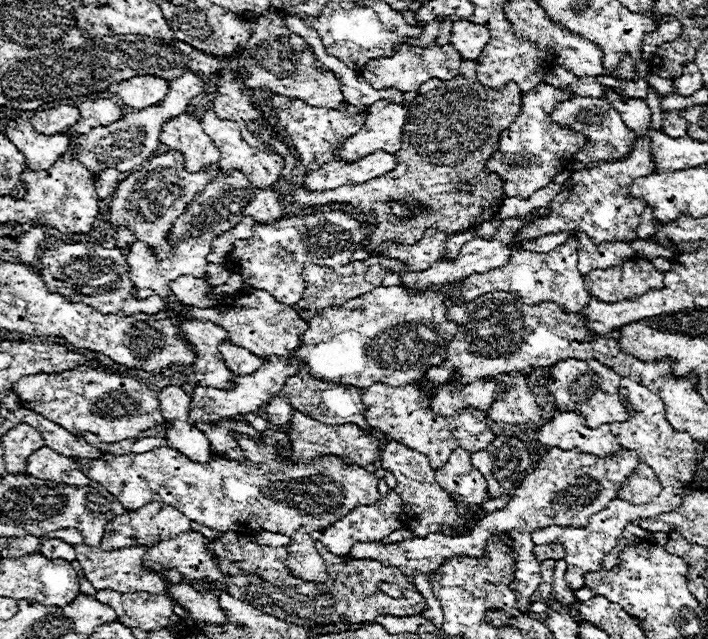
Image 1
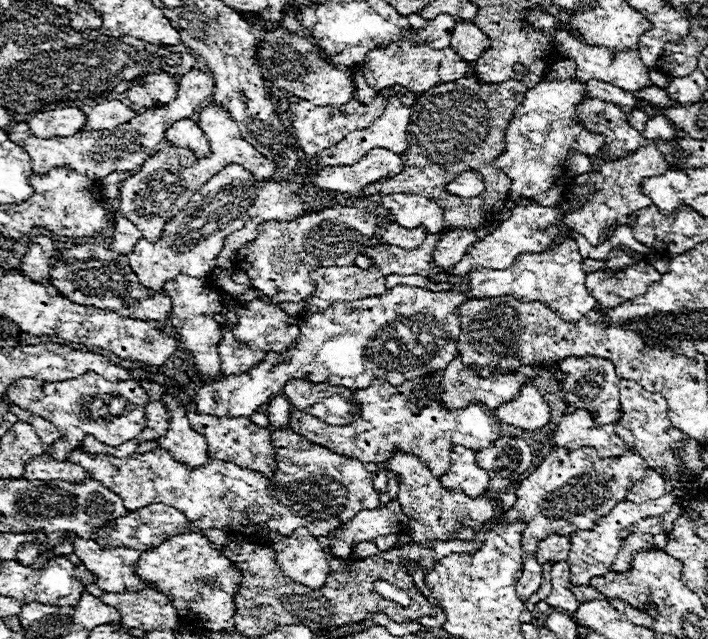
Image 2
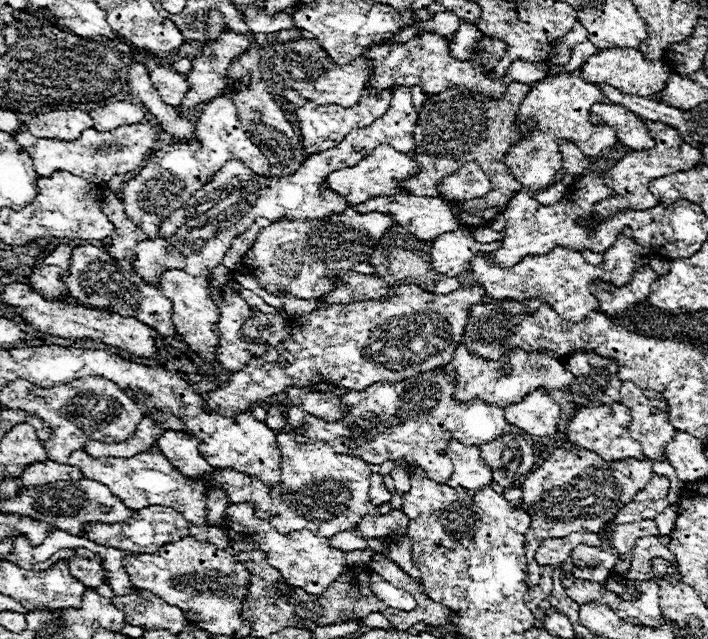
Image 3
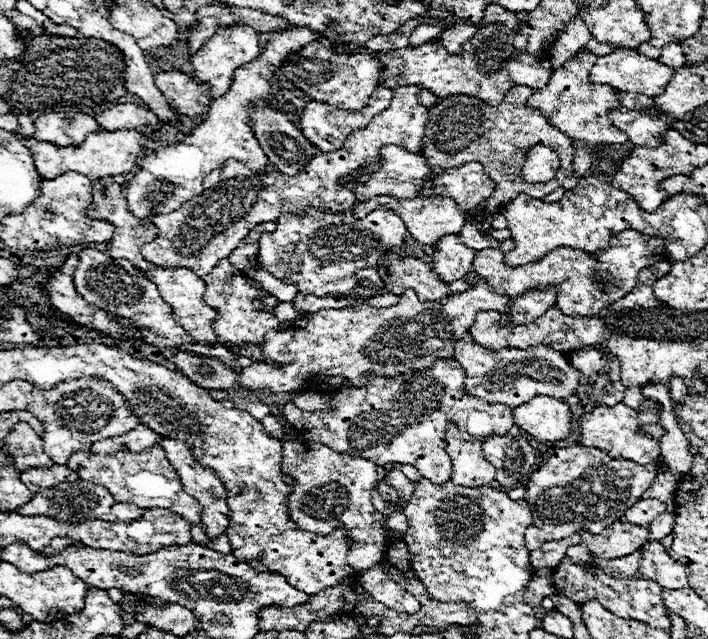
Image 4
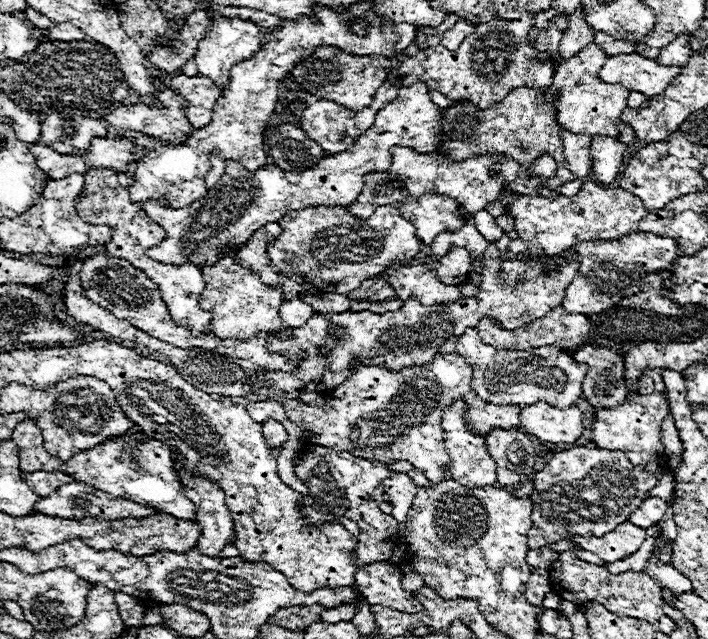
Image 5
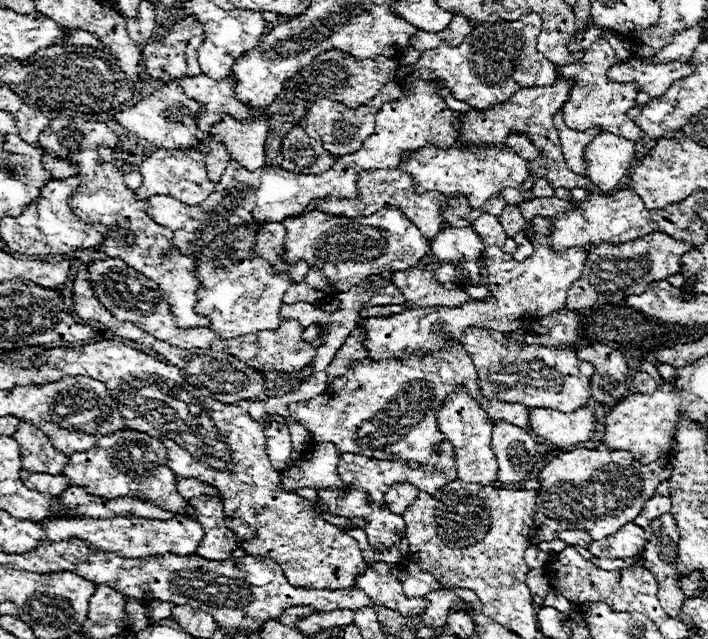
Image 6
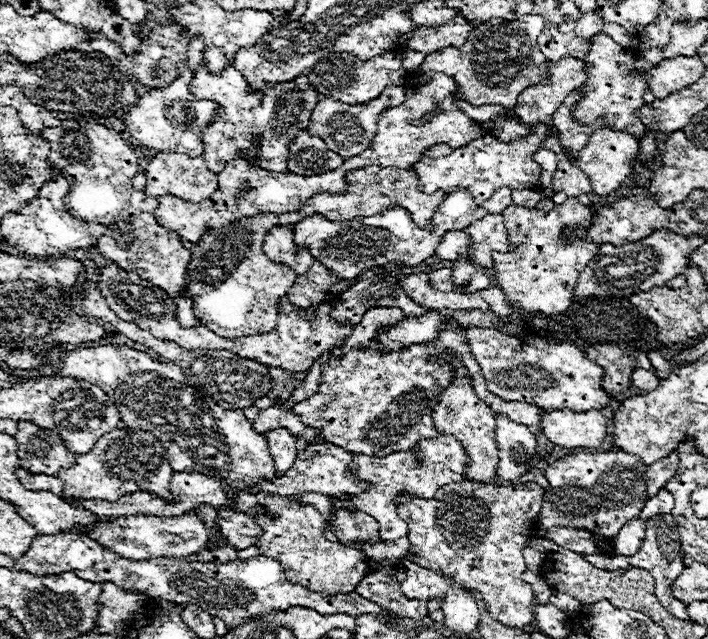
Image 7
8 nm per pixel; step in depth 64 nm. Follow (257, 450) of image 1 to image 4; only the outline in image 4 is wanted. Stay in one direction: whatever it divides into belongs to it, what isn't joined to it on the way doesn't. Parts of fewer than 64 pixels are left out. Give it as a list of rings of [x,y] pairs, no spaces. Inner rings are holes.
[[[304,438],[284,442],[282,454],[284,454],[282,462],[284,472],[296,480],[294,492],[290,494],[288,500],[288,508],[298,528],[322,534],[332,532],[334,528],[350,530],[354,546],[347,554],[347,562],[356,570],[370,568],[386,560],[392,534],[384,530],[384,522],[388,518],[372,506],[372,496],[370,496],[376,484],[376,464],[372,464],[366,458],[334,452],[324,444]],[[154,444],[142,452],[132,450],[116,450],[114,454],[94,454],[88,450],[78,450],[70,456],[70,470],[78,472],[80,480],[88,480],[92,484],[104,486],[116,500],[136,504],[140,508],[166,508],[190,524],[200,524],[200,504],[182,492],[182,484],[178,480],[176,470],[166,458],[166,452],[160,444]]]

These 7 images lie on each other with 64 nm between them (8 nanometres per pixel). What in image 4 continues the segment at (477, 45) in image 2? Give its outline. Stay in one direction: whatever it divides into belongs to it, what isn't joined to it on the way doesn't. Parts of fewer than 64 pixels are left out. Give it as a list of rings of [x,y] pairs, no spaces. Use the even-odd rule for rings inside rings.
[[[458,22],[458,24],[454,24],[452,28],[444,30],[444,32],[438,36],[438,42],[444,44],[444,46],[448,46],[448,52],[450,52],[450,54],[458,54],[458,52],[460,52],[460,46],[462,46],[470,36],[474,36],[474,32],[476,32],[476,26],[466,24],[466,22]]]

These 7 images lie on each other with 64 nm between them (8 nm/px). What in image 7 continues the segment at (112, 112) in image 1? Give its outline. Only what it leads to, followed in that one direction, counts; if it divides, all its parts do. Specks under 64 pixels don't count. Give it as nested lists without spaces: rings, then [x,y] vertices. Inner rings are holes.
[[[188,62],[178,64],[178,78],[160,92],[146,92],[140,96],[138,104],[124,116],[124,124],[128,132],[146,148],[150,150],[174,150],[190,156],[202,156],[204,154],[204,130],[214,122],[214,116],[222,110],[220,104],[214,104],[210,100],[198,100],[190,92],[192,82],[192,70],[188,68]]]

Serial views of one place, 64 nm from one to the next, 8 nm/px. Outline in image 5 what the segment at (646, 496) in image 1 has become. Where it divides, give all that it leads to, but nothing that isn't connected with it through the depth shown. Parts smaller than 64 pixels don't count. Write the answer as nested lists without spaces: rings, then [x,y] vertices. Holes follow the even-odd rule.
[[[666,474],[666,476],[660,480],[660,484],[656,484],[654,490],[650,490],[650,496],[662,498],[662,500],[664,500],[664,498],[670,500],[670,498],[672,498],[672,488],[674,488],[674,480],[672,480],[670,474]]]

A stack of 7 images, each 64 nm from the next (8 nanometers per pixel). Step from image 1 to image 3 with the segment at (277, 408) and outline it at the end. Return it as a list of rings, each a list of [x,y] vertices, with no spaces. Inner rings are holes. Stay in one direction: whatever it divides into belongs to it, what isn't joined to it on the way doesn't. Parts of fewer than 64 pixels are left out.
[[[270,406],[264,424],[266,424],[272,432],[280,432],[280,430],[284,430],[284,426],[286,426],[286,418],[284,418],[284,414],[280,412],[280,408]]]

